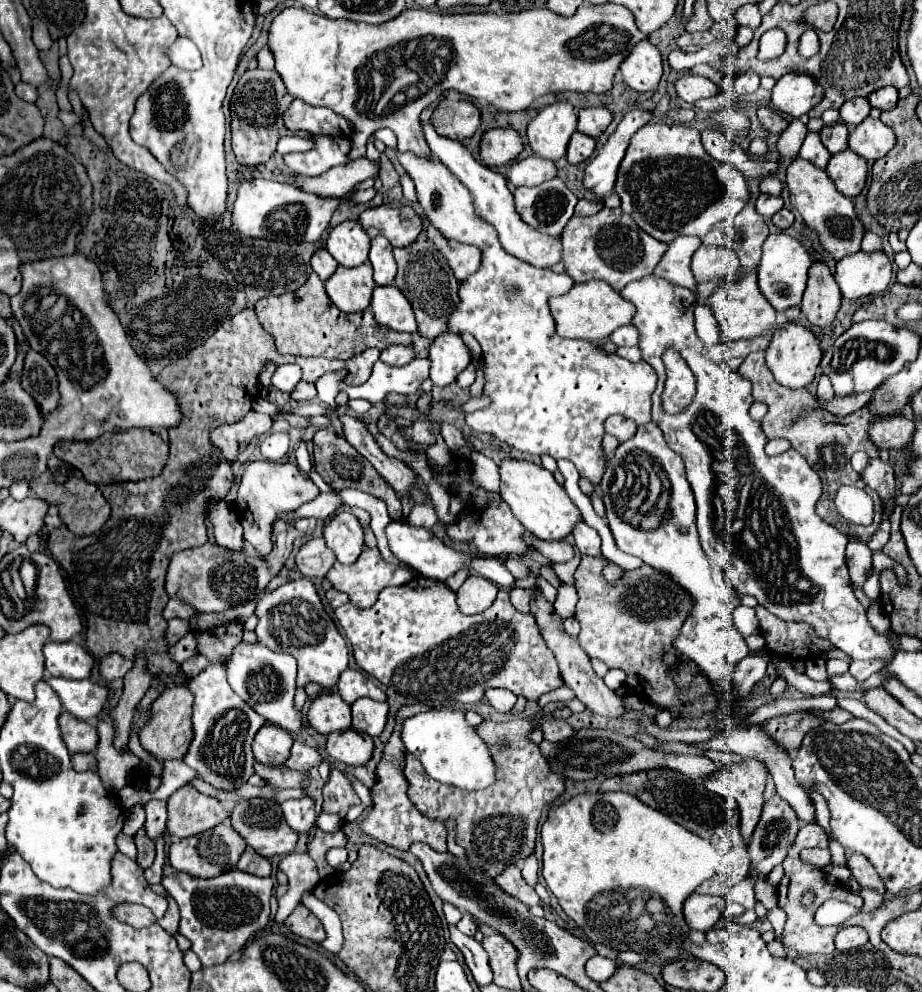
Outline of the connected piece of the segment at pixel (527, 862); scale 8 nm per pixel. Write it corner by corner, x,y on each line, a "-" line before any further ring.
533,852
524,860
522,867
522,876
526,878
526,882
528,882
528,884
536,884
536,880
538,880
538,871
538,861
535,857
535,853

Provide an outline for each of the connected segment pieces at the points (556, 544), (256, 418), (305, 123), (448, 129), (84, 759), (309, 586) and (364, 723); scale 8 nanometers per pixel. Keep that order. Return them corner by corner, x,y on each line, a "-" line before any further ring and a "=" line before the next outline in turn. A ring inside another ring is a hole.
531,533
526,534
526,542
532,544
539,552
542,552
546,558
550,558
553,563
565,563
571,560
575,555
575,549
565,540
546,542
537,539
=
248,412
242,420
226,426
218,426
216,432
212,432
210,442
224,452
226,460
236,462
238,450
242,444
250,444
254,436
268,434
272,430
272,418
268,414
256,414
=
294,100
290,108
282,114
284,126
292,132
308,130
312,134
350,134
350,124
342,116
334,114
330,108
314,108
302,100
=
440,100
430,122
440,136
462,142
478,130
480,110
470,100
=
86,754
86,756
72,756
72,764
78,772
98,772
96,766
96,758
94,754
=
298,578
272,592
264,592
256,604
254,614
258,616
258,626
254,630
258,644
290,654
298,660
298,688
306,686
308,682
316,682
326,690
336,686
338,676
348,668
348,648
336,624
326,614
312,580
=
358,698
352,704
352,728
356,728
358,732
366,732
372,738
376,738
382,734
382,730
386,726
388,712
390,712
388,702

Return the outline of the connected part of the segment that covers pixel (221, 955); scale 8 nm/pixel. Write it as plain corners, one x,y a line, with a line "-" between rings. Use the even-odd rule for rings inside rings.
238,868
208,880
192,878
184,872
174,872
162,878
162,886
180,908
178,934
192,942
192,952
206,968
224,964
232,952
244,948
246,940
256,930
262,930
270,916
270,898
274,888
272,878
256,878

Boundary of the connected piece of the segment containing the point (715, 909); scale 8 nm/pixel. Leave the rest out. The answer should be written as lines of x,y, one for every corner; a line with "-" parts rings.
694,892
688,896
686,906
684,906
686,922
690,922
690,928
694,928
694,930
708,932
720,922
724,904
726,904
724,898

